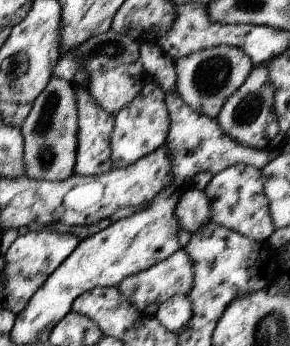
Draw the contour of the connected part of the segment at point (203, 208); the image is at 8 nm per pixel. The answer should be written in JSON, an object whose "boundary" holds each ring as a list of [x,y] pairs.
{"boundary":[[[186,190],[178,199],[174,217],[188,233],[198,231],[210,222],[210,197],[206,197],[204,190]]]}

